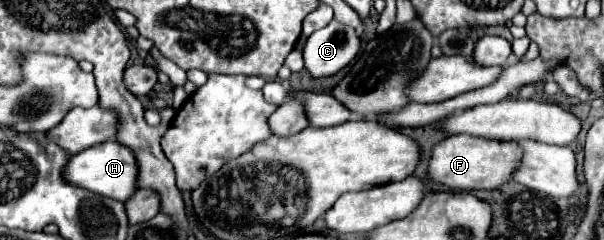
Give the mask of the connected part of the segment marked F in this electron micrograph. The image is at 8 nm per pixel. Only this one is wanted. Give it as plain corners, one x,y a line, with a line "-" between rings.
462,133
462,135
452,135
434,147
428,163
428,173
430,181
442,183
450,189
462,189
462,191
498,189
500,185
512,181
512,175
520,167
522,155
524,151
516,141
498,141

